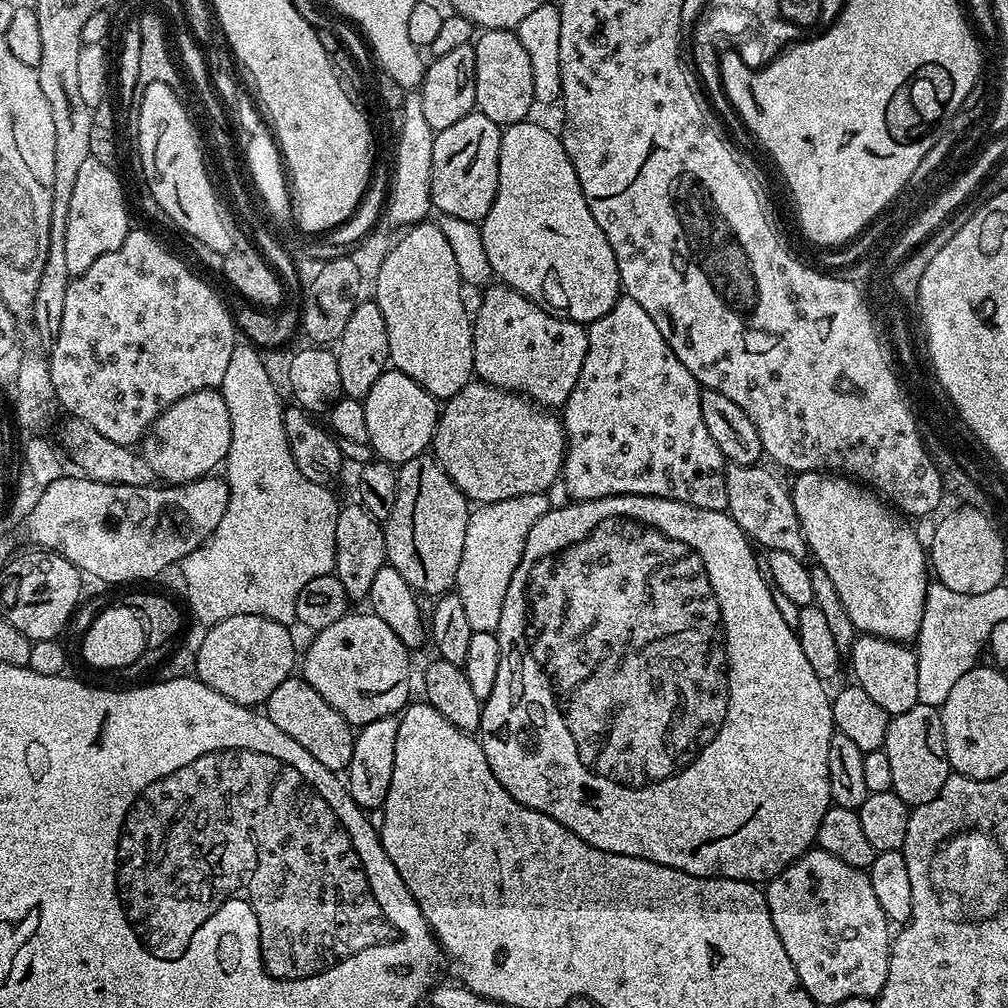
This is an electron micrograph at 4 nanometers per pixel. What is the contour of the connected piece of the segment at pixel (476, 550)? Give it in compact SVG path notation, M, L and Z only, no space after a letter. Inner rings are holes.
M535 492L471 509L466 526L466 546L462 546L462 562L458 562L454 591L462 598L462 607L473 632L495 632L502 618L502 602L506 598L510 578L514 578L514 570L518 570L518 562L524 553L526 538L530 530L534 530L534 522L548 513L548 498L543 492Z

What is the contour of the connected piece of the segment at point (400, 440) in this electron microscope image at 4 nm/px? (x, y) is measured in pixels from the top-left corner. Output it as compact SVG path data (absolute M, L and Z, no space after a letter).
M385 370L378 382L370 386L370 394L364 396L362 403L366 410L368 443L379 459L399 466L421 455L431 445L436 434L438 401L422 390L414 378L406 378L406 374L395 370Z

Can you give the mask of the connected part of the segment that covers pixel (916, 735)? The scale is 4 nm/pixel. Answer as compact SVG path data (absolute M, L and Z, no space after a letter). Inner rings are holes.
M916 704L906 710L906 714L898 714L888 721L882 750L886 758L890 758L890 774L894 778L892 791L910 806L925 804L930 802L930 798L938 798L946 778L950 775L944 745L944 723L940 714L939 707Z

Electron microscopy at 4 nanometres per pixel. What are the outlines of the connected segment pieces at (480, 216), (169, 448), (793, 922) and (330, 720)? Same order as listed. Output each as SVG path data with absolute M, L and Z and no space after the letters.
M478 110L436 133L432 159L432 206L437 213L477 222L484 219L498 190L501 135L501 125L490 122L490 118Z
M203 388L194 394L186 394L160 413L144 436L142 455L165 485L200 480L203 476L213 475L216 467L227 461L231 429L230 410L226 410L220 391Z
M816 846L803 852L794 863L786 866L786 870L767 881L766 895L774 930L778 930L782 947L790 962L794 962L794 970L798 970L798 984L806 990L806 994L810 994L815 1004L835 1006L846 998L879 996L882 986L886 986L886 974L890 970L892 936L888 932L888 916L878 904L871 878L865 869L846 866L846 862Z
M293 674L282 682L282 686L274 689L274 694L266 701L266 714L282 734L294 738L302 750L308 751L313 758L318 758L322 766L326 766L332 772L343 773L350 762L350 754L354 754L354 735L353 725L346 722L314 686L310 686L299 675Z

